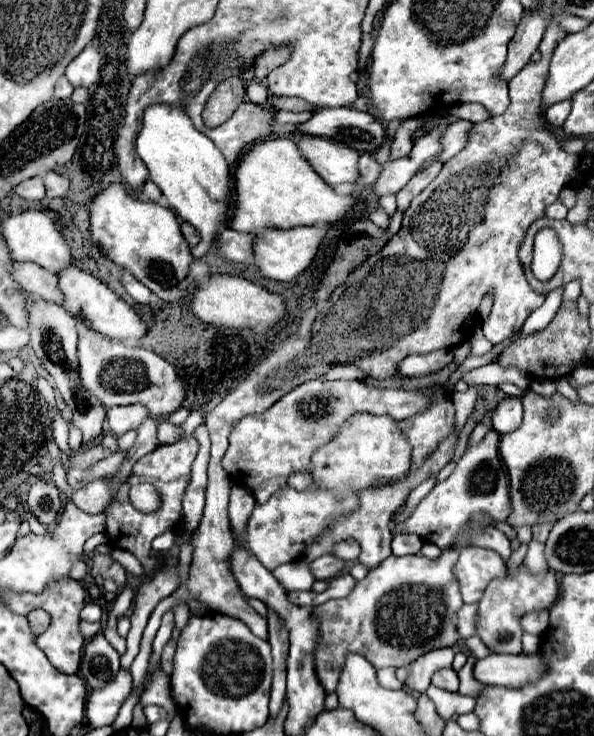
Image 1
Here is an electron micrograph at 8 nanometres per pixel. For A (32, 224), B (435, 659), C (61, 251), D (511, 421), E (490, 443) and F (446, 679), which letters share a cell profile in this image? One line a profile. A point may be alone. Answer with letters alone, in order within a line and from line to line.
A C
B
D
E
F

